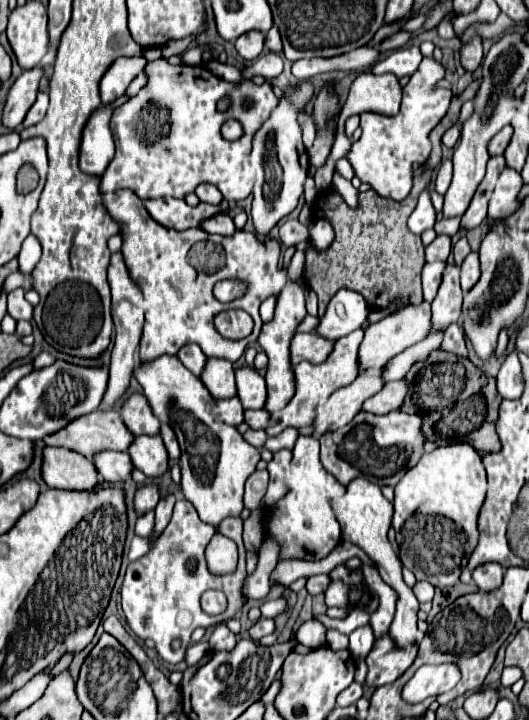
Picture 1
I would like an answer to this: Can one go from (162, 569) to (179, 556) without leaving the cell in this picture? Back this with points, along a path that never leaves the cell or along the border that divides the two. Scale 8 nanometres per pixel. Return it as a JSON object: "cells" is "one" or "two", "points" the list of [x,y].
{"cells":"one","points":[[167,571]]}

